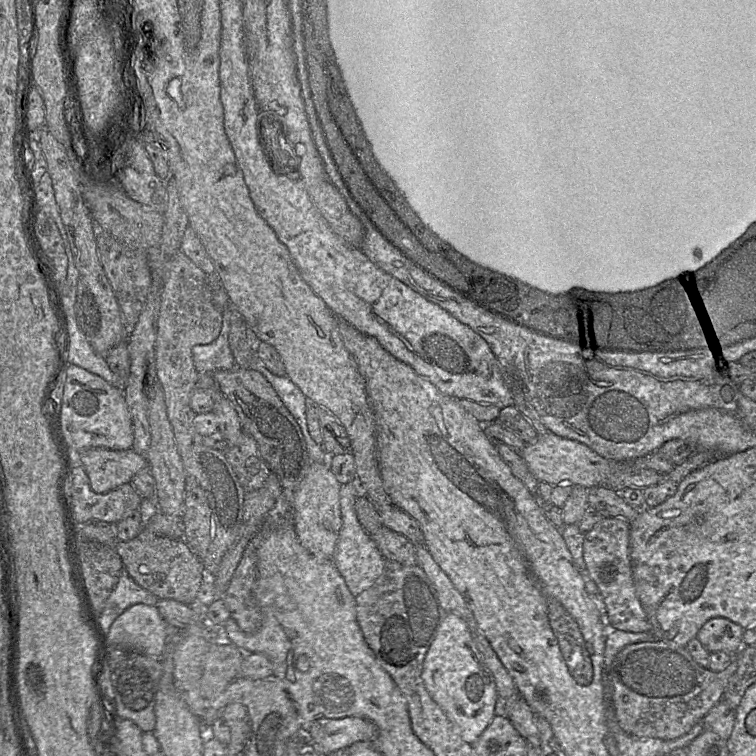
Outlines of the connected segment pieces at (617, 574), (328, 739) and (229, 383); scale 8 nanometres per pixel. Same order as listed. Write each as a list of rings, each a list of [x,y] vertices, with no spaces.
[[[605,517],[585,532],[583,542],[585,575],[597,585],[606,605],[606,622],[610,628],[628,632],[650,632],[651,625],[637,596],[630,557],[630,522]]]
[[[320,718],[304,731],[304,742],[322,755],[347,749],[357,741],[371,741],[376,733],[376,725],[366,718]]]
[[[234,368],[217,370],[213,376],[217,388],[237,412],[242,431],[256,441],[260,456],[270,472],[278,477],[282,493],[293,503],[293,493],[311,462],[301,429],[294,417],[260,372],[250,368]]]

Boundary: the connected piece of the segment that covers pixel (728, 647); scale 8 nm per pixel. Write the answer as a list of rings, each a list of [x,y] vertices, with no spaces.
[[[725,617],[709,619],[699,629],[696,638],[711,652],[736,655],[743,645],[744,628]]]

